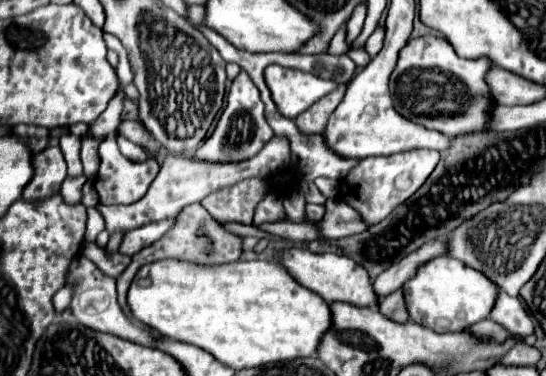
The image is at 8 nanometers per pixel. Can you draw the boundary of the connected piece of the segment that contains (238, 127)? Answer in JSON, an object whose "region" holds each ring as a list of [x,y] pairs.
{"region":[[[242,70],[232,80],[232,86],[228,92],[228,104],[216,124],[216,130],[196,150],[194,158],[208,160],[208,162],[242,162],[242,160],[258,154],[258,150],[262,150],[262,146],[266,146],[266,142],[270,142],[270,136],[274,136],[274,132],[270,130],[270,126],[264,120],[264,102],[260,100],[260,92],[254,86],[252,78]]]}

